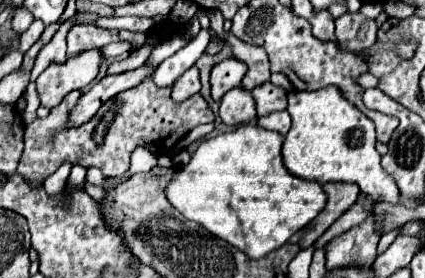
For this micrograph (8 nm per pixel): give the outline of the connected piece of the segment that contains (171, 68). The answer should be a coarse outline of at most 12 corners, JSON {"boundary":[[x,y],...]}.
{"boundary":[[203,29],[187,47],[161,61],[155,85],[171,87],[205,53],[211,33]]}

